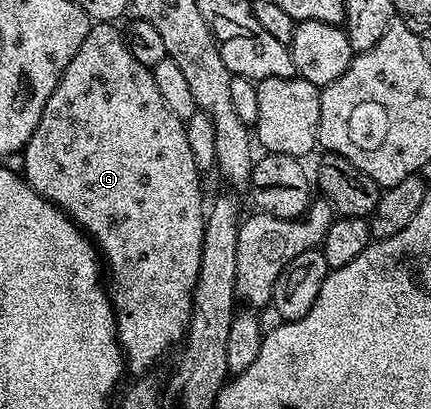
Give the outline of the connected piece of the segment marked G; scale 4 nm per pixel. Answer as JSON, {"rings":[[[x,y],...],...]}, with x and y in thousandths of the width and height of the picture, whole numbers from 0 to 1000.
{"rings":[[[262,54],[218,56],[209,68],[204,90],[195,90],[195,110],[186,110],[186,120],[176,130],[176,139],[167,139],[167,149],[158,159],[158,169],[148,169],[144,196],[130,208],[130,218],[121,227],[121,237],[111,237],[111,247],[102,257],[102,276],[93,286],[93,296],[84,306],[84,315],[74,325],[74,335],[63,345],[58,359],[46,372],[46,391],[51,389],[51,408],[46,406],[49,425],[56,430],[72,462],[88,477],[100,477],[114,496],[128,496],[139,513],[151,516],[193,567],[213,587],[220,606],[232,616],[234,631],[241,636],[244,650],[251,655],[251,682],[265,689],[267,711],[260,711],[260,738],[265,743],[265,785],[274,802],[274,834],[283,841],[283,866],[288,870],[290,895],[297,900],[304,919],[329,922],[341,914],[339,907],[374,868],[385,868],[404,846],[411,851],[415,841],[432,826],[434,809],[441,807],[441,770],[450,763],[450,699],[459,685],[464,667],[464,633],[469,628],[469,592],[473,589],[473,550],[478,548],[478,528],[473,523],[473,487],[469,496],[469,438],[464,413],[455,403],[455,394],[445,384],[445,364],[436,355],[436,335],[432,333],[432,303],[425,293],[408,286],[408,276],[399,276],[399,267],[390,267],[390,257],[381,257],[381,237],[371,237],[371,218],[362,218],[362,198],[357,196],[357,176],[346,164],[325,159],[325,149],[316,149],[316,139],[306,139],[306,130],[292,108],[290,83],[281,73],[274,76],[271,64]]]}

